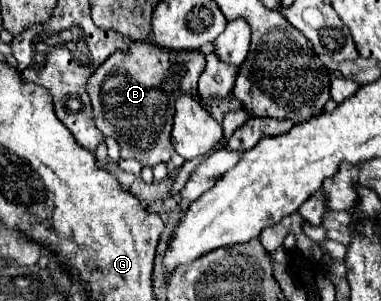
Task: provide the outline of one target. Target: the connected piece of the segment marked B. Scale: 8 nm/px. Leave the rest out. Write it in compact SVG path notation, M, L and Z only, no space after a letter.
M152 40L146 42L130 42L128 52L114 52L88 80L88 94L94 106L94 122L104 136L116 136L122 146L122 160L134 158L142 166L154 166L158 162L168 162L172 152L170 130L174 118L174 104L178 94L196 92L198 78L204 72L206 60L200 50L196 52L164 52L164 48L156 48Z

